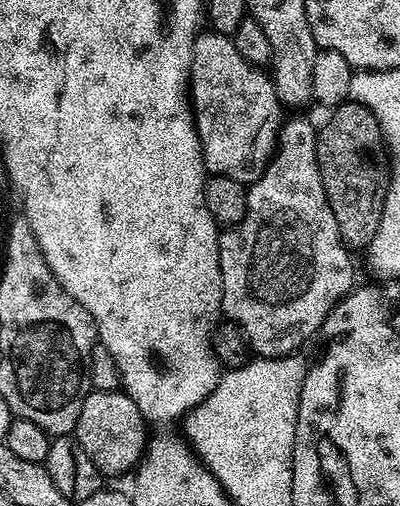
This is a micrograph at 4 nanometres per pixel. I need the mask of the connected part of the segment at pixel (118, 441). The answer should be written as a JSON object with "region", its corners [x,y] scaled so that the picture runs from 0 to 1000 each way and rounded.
{"region":[[[220,773],[213,792],[203,800],[203,824],[185,848],[185,864],[223,895],[223,911],[243,919],[243,927],[263,943],[308,939],[335,933],[345,913],[358,905],[373,874],[373,838],[360,828],[353,808],[333,800],[318,775],[293,773]]]}

